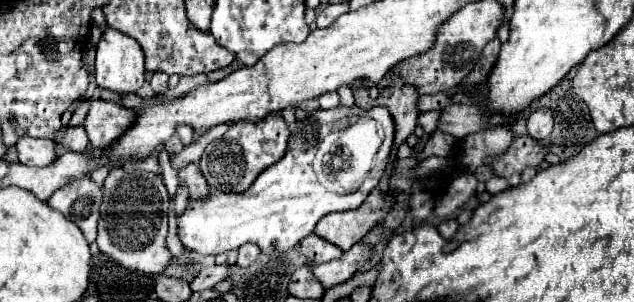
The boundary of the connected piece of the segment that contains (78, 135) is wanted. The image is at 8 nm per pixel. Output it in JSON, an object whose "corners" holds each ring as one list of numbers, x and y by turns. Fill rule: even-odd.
{"corners":[[84,125,80,127,68,127,66,129,66,137,62,139,64,147,72,149,72,151,86,151,90,147,90,141,88,141,88,133,84,129]]}

